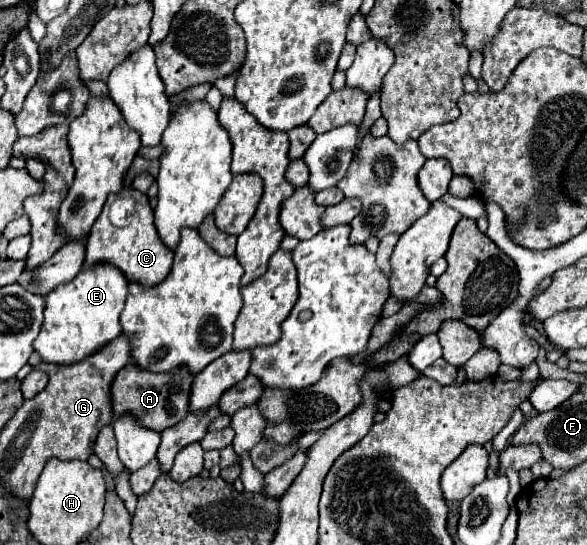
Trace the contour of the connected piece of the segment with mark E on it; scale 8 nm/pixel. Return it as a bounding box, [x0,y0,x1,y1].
[34,266,128,366]

